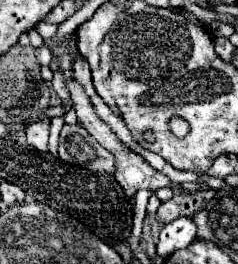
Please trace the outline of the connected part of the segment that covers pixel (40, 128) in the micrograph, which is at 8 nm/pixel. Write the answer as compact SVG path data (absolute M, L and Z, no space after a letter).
M42 115L40 119L44 121L36 121L36 123L30 123L26 127L26 137L28 137L28 143L38 149L38 151L46 151L48 149L48 127L50 127L50 117L48 115Z

